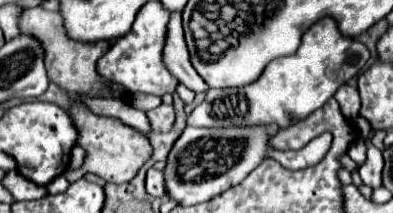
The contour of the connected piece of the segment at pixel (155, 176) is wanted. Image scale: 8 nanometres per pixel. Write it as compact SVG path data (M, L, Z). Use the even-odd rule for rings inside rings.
M149 169L147 177L145 177L145 189L149 195L153 197L165 197L165 189L163 189L163 173L157 169Z

